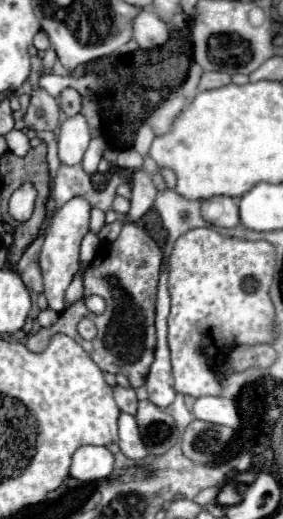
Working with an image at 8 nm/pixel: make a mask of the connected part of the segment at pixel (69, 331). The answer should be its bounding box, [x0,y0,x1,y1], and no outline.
[25,223,163,387]

